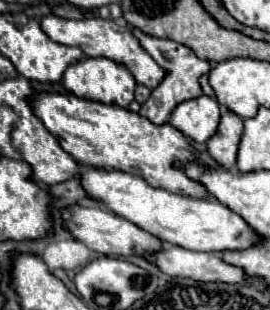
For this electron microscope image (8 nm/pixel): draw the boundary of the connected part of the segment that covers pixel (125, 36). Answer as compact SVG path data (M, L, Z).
M44 16L38 20L40 28L46 32L48 38L52 38L58 44L66 44L66 46L80 46L80 50L88 56L88 58L110 58L116 64L122 64L138 84L144 84L148 88L156 88L156 84L160 84L160 80L164 78L164 70L152 60L152 56L148 56L148 52L144 52L144 48L140 48L140 44L136 44L136 38L132 36L130 28L114 22L114 20L102 20L102 18L84 18L84 20L68 20L68 18L60 18L60 16Z

